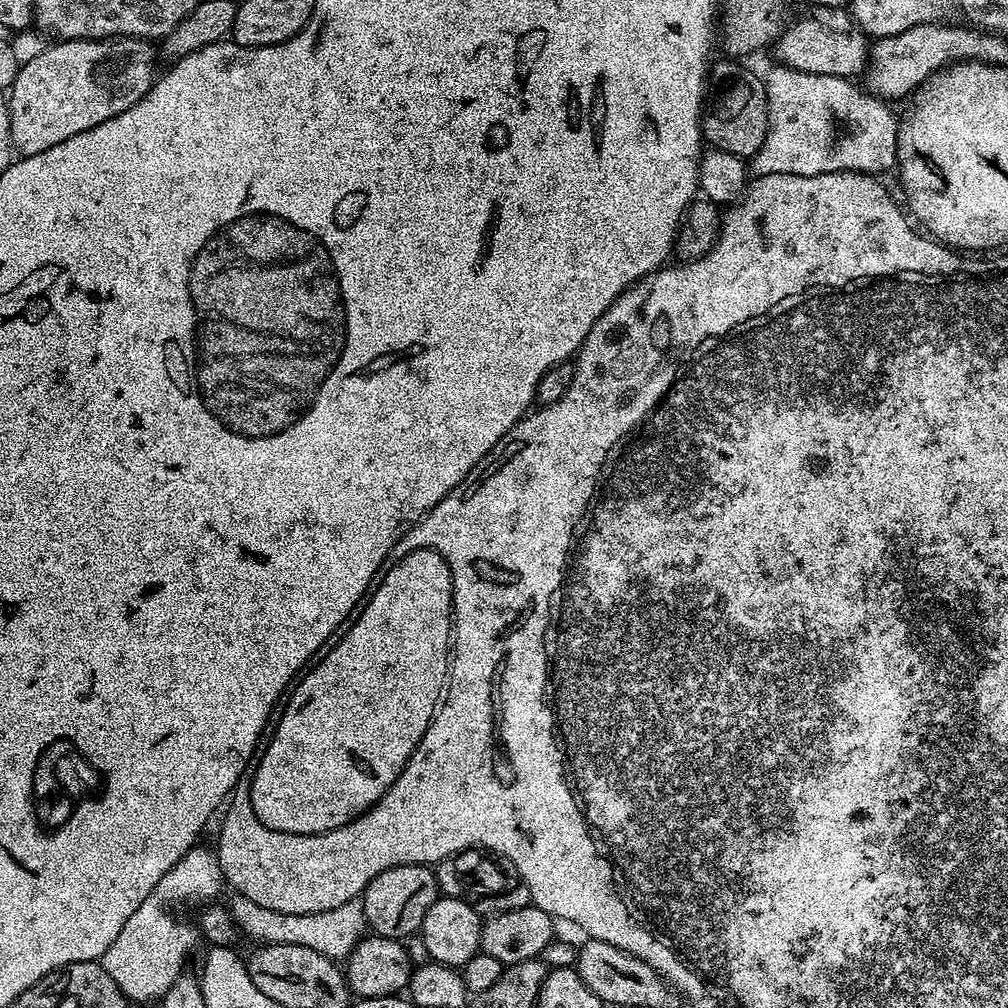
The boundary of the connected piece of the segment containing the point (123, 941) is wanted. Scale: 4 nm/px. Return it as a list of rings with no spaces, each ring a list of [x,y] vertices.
[[[197,846],[190,849],[166,874],[162,874],[162,882],[150,890],[146,902],[130,914],[126,926],[122,926],[122,934],[110,942],[110,950],[102,958],[106,974],[118,982],[122,994],[129,1001],[144,1000],[147,996],[159,997],[163,993],[166,982],[181,975],[185,971],[184,959],[192,948],[198,932],[191,924],[179,920],[171,908],[175,904],[200,904],[212,902],[225,887],[226,881],[220,873],[220,861],[211,847]]]

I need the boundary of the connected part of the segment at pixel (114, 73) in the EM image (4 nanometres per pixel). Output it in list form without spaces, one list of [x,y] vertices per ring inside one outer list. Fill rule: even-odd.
[[[114,36],[107,40],[61,40],[53,48],[44,48],[37,56],[20,65],[7,93],[12,147],[20,156],[42,154],[82,130],[90,130],[134,106],[152,89],[158,79],[156,52],[147,39],[139,36]]]

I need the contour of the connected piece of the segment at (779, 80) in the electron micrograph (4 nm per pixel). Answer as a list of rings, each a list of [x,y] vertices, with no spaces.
[[[775,66],[763,77],[768,99],[768,129],[766,142],[750,158],[753,177],[770,174],[817,176],[831,172],[866,172],[881,174],[897,167],[896,130],[898,116],[878,96],[871,96],[859,83],[843,76],[823,76]]]

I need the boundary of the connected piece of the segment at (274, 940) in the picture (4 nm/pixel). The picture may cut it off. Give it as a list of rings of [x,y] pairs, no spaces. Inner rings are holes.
[[[233,895],[231,899],[230,911],[243,935],[245,932],[250,939],[264,944],[306,946],[335,962],[348,957],[369,931],[364,902],[360,898],[342,902],[342,906],[334,906],[334,910],[322,910],[322,914],[278,914],[278,910],[266,910],[266,906],[258,906],[258,902],[250,902],[245,896]]]

